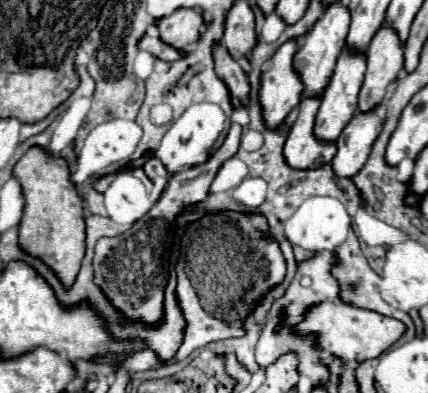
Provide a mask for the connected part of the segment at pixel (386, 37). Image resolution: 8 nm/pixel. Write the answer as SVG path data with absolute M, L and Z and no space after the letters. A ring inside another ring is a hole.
M382 27L368 51L366 51L366 77L364 85L360 89L358 97L358 111L366 113L376 109L386 95L388 85L398 79L404 63L404 49L400 39L388 31L388 27Z

